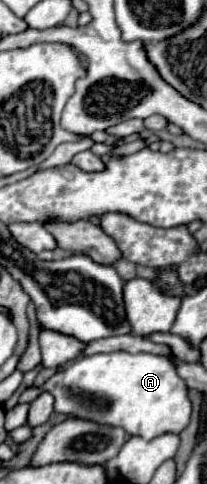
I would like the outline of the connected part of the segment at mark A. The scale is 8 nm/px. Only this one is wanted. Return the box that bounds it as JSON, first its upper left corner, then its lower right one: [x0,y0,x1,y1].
[19,352,191,440]

